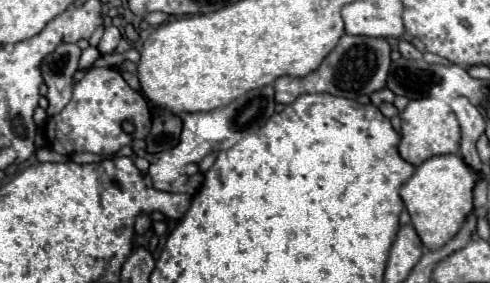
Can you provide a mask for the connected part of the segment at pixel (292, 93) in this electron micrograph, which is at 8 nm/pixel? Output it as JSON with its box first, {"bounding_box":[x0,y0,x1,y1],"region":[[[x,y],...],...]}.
{"bounding_box":[274,35,390,105],"region":[[[342,35],[336,49],[324,59],[324,63],[306,77],[280,77],[274,81],[276,103],[288,105],[298,95],[304,93],[330,93],[346,99],[356,99],[358,95],[370,95],[386,87],[386,77],[390,69],[390,45],[386,39],[374,37],[354,37]]]}

